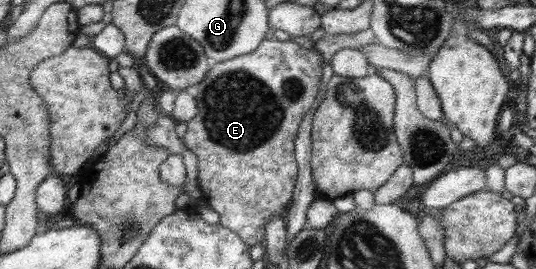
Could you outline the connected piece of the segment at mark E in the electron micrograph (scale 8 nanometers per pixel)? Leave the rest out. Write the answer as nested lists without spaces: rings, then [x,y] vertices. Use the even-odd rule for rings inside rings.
[[[277,38],[264,39],[258,48],[250,54],[242,54],[230,60],[216,63],[199,84],[192,85],[186,91],[195,98],[198,112],[194,118],[187,121],[187,132],[183,143],[196,154],[198,170],[198,186],[208,207],[220,215],[220,225],[232,230],[249,248],[264,243],[264,228],[270,217],[276,214],[285,215],[287,206],[291,203],[293,190],[297,181],[298,167],[295,159],[295,140],[302,118],[316,100],[320,80],[322,78],[322,55],[316,50],[309,50],[298,42],[298,39],[282,41]]]

